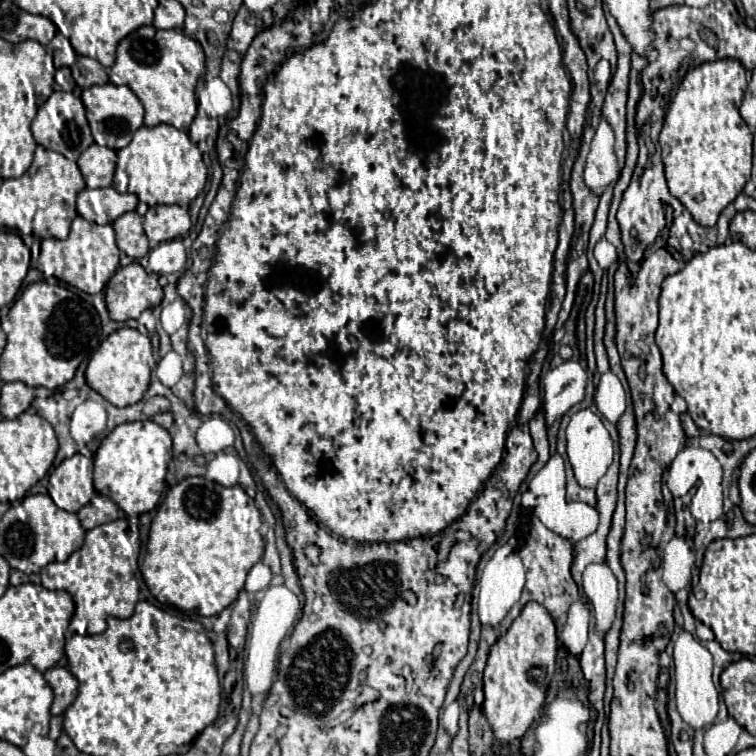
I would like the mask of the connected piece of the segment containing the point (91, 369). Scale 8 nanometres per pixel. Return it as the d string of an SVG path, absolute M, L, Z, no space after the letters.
M122 327L108 335L98 351L92 355L88 369L86 369L86 383L98 391L106 401L110 401L116 407L128 407L142 399L150 385L150 373L154 369L154 353L152 343L146 335L142 335L138 329Z

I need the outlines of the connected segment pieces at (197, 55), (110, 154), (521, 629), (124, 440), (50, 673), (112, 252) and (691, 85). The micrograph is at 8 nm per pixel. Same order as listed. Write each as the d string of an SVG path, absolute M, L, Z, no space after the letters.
M152 25L132 31L118 43L116 63L110 67L108 77L114 85L130 87L142 101L146 115L144 125L168 123L176 129L186 129L196 117L196 81L204 73L204 51L200 43L184 35L182 29L160 31Z
M94 143L78 157L78 167L84 175L86 187L110 187L116 169L116 151Z
M530 601L512 621L508 631L492 645L484 669L484 705L482 711L500 743L514 743L528 731L544 705L548 683L554 675L558 651L556 625L550 613L536 601Z
M132 421L118 425L98 447L94 461L94 487L100 495L110 497L126 515L152 511L166 487L168 463L172 461L172 437L158 423Z
M64 667L48 669L44 673L44 679L50 683L50 687L54 691L54 703L52 703L50 713L52 715L62 715L72 705L72 701L76 697L78 683L72 677L72 673L68 669L64 669Z
M76 217L72 221L72 229L68 239L44 239L40 247L40 259L38 259L38 271L44 275L52 275L84 293L100 293L112 273L118 267L120 251L116 247L114 229L112 225L96 225L86 221L84 217Z
M716 59L712 63L702 63L686 73L664 117L660 132L660 147L662 161L666 167L664 171L668 189L704 227L712 227L716 223L722 209L736 199L736 195L744 189L744 183L751 177L753 135L738 113L744 91L746 91L746 69L740 61Z

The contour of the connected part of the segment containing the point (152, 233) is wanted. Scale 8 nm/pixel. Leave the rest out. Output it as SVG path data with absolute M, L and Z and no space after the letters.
M154 205L144 215L144 231L152 243L170 241L186 235L190 229L190 215L180 205Z

